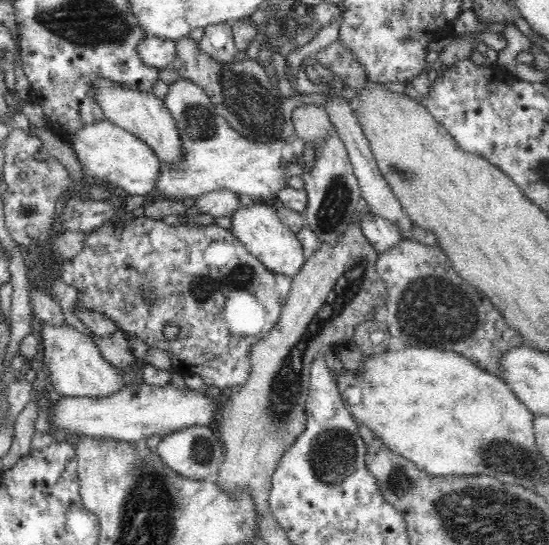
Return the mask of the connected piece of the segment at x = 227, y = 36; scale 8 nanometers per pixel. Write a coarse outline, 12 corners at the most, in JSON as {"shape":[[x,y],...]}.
{"shape":[[230,22],[209,24],[200,51],[220,63],[236,61],[240,51]]}

